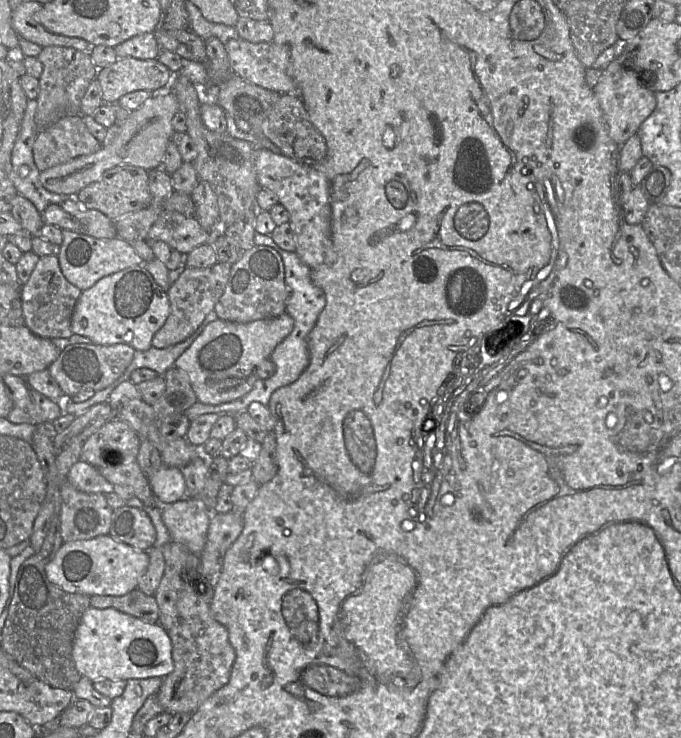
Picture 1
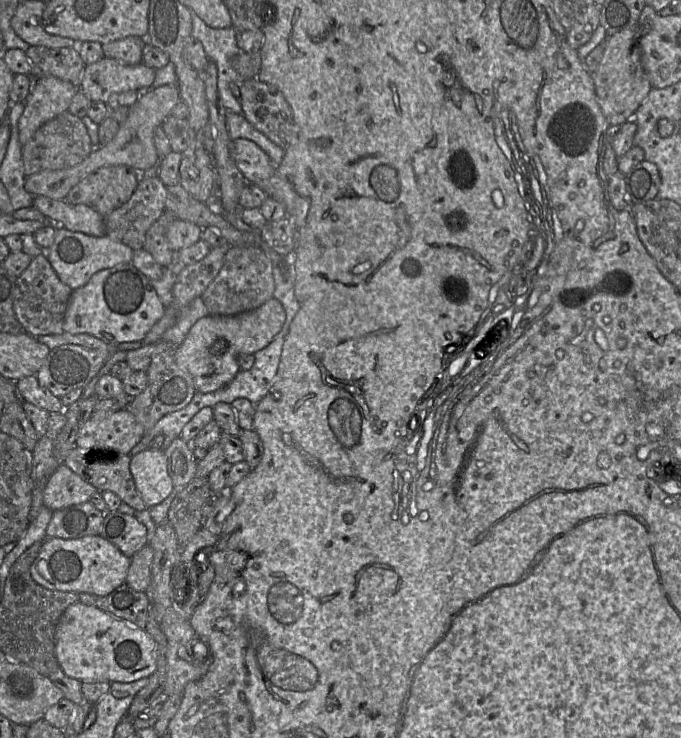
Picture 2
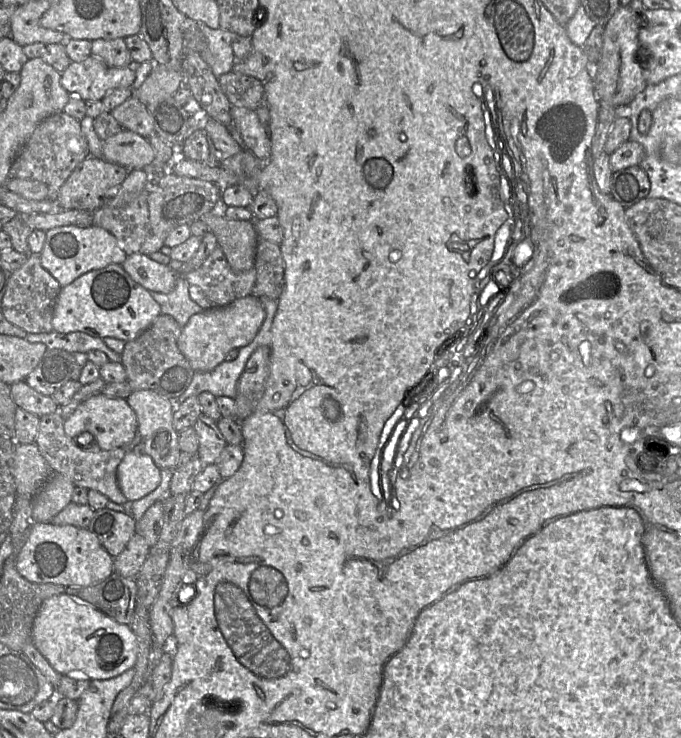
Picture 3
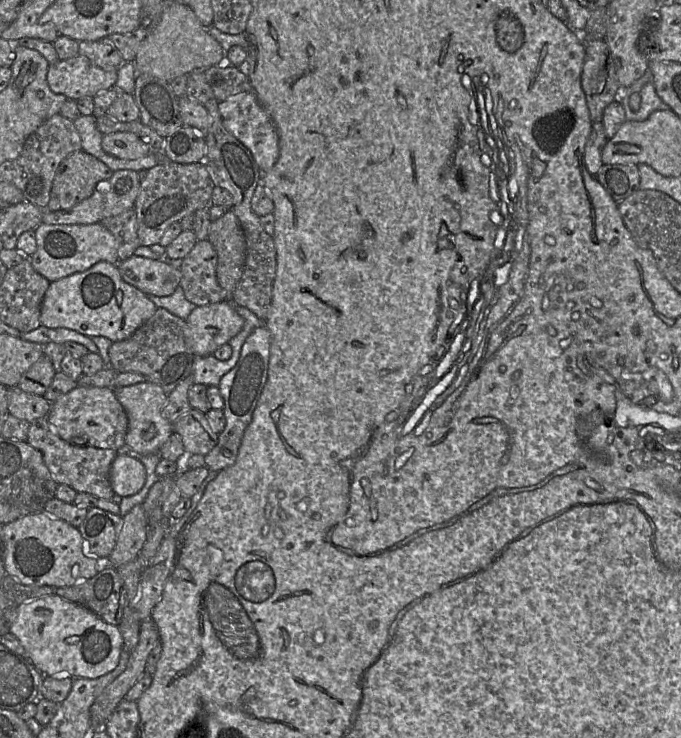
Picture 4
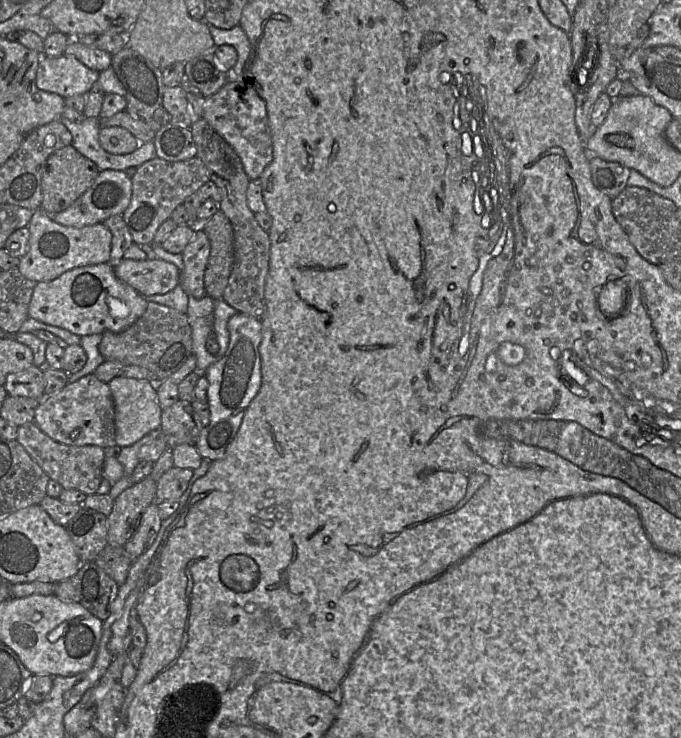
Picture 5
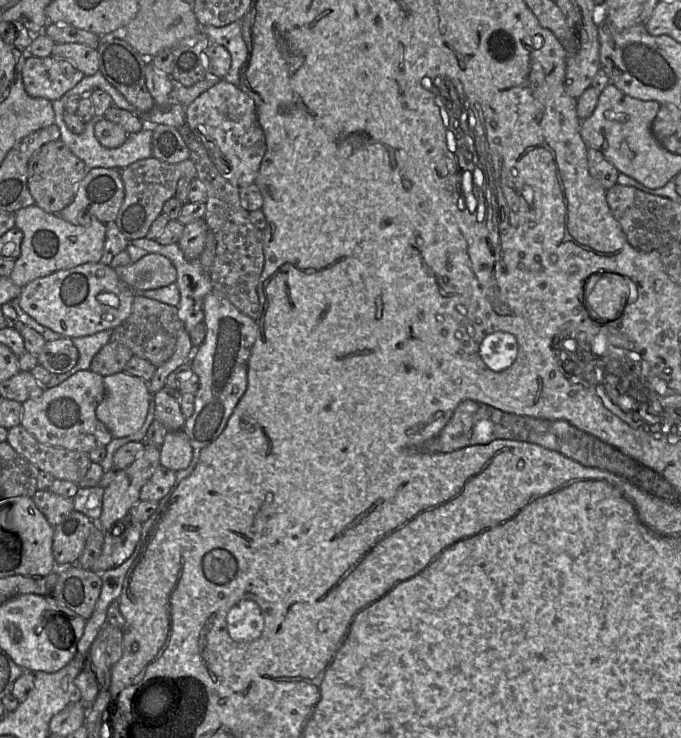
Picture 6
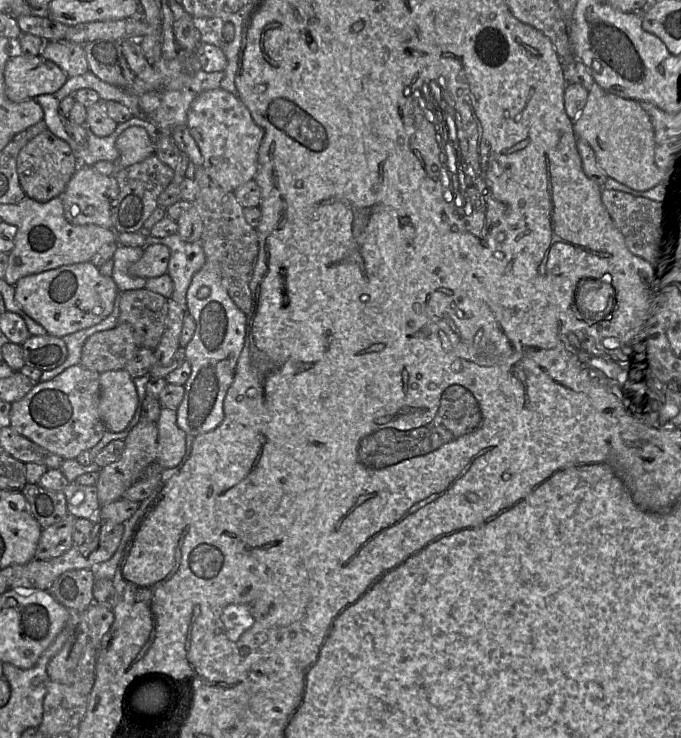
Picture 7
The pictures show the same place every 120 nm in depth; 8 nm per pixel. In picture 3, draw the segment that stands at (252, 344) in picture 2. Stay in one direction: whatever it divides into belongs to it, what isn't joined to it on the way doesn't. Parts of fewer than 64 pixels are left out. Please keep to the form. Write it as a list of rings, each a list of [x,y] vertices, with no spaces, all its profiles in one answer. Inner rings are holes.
[[[249,295],[223,306],[203,310],[190,317],[182,328],[178,348],[186,357],[194,371],[211,371],[225,361],[227,353],[253,341],[266,317],[266,312],[258,297]]]

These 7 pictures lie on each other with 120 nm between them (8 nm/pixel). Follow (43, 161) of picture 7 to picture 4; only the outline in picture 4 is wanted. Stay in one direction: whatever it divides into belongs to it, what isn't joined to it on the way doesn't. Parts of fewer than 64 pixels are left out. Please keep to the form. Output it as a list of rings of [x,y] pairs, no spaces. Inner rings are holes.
[[[82,150],[72,153],[57,169],[45,211],[72,208],[90,197],[99,184],[107,183],[113,173],[100,160]]]

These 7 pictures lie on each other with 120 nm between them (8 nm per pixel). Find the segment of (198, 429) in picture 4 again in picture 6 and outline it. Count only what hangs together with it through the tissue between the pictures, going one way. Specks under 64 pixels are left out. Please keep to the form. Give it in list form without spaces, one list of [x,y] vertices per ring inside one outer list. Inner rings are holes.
[[[164,387],[154,394],[155,419],[158,420],[167,431],[182,430],[186,417],[179,404],[179,390]]]

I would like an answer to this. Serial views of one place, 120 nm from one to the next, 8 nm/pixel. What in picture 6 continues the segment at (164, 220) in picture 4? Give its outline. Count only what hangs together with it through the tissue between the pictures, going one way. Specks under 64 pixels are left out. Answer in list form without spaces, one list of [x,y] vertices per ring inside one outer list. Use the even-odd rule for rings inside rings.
[[[152,156],[132,163],[121,170],[120,174],[125,195],[118,212],[116,224],[123,235],[131,241],[147,237],[152,223],[162,213],[165,202],[175,197],[178,181],[182,177],[196,179],[197,170],[190,159],[169,164]]]

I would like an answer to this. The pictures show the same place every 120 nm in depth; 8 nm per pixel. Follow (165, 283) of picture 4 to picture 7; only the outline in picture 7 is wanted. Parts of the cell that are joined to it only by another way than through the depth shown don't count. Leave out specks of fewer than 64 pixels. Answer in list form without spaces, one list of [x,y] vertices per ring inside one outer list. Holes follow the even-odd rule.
[[[163,244],[144,247],[142,257],[129,267],[129,274],[145,279],[159,277],[167,273],[170,250]]]

